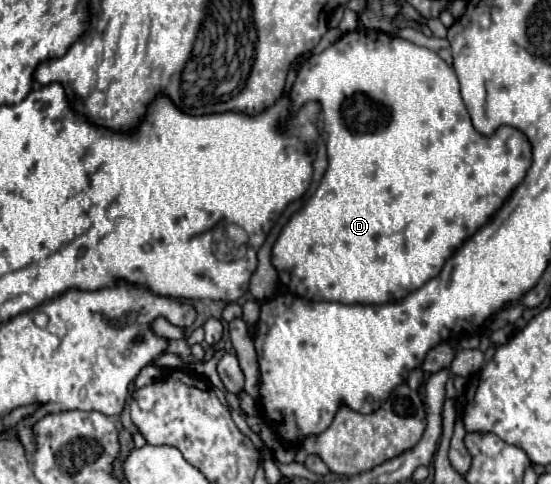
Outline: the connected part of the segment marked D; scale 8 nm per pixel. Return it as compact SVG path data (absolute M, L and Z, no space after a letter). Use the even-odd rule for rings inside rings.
M366 29L366 31L352 31L344 33L336 43L332 43L328 49L324 49L318 55L312 55L306 59L306 63L300 67L298 77L289 92L290 112L295 115L304 103L318 101L322 107L324 117L324 131L328 133L328 169L316 189L316 193L310 197L310 201L292 215L292 219L282 229L278 241L272 249L272 265L278 271L280 283L294 295L310 301L338 301L338 303L362 303L362 305L380 305L390 301L400 301L408 293L422 287L428 279L436 277L444 265L444 261L462 245L470 235L474 235L484 223L492 219L492 215L502 207L502 203L508 199L508 195L522 183L530 161L530 143L526 137L512 127L500 127L492 137L480 135L470 121L470 115L464 107L464 101L460 97L460 83L452 67L448 67L438 53L432 53L426 47L418 47L410 41L404 41L396 35Z

